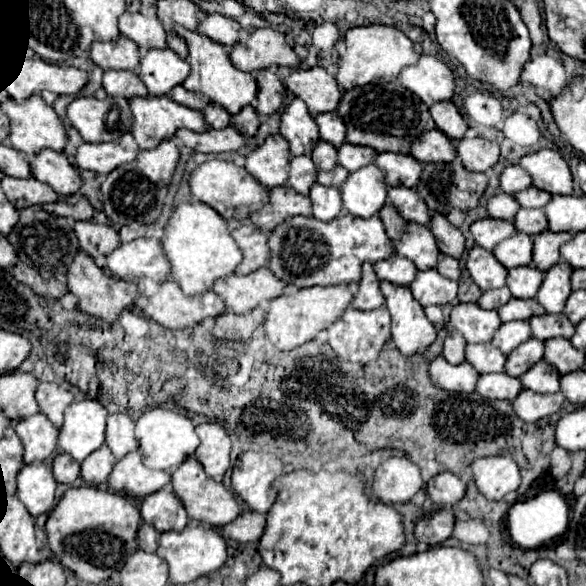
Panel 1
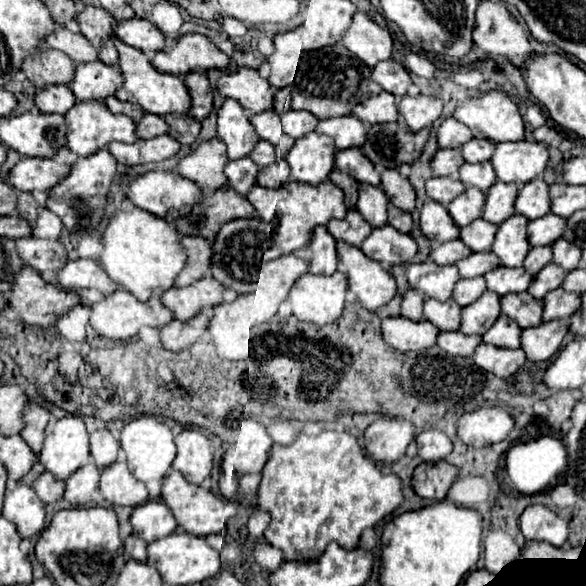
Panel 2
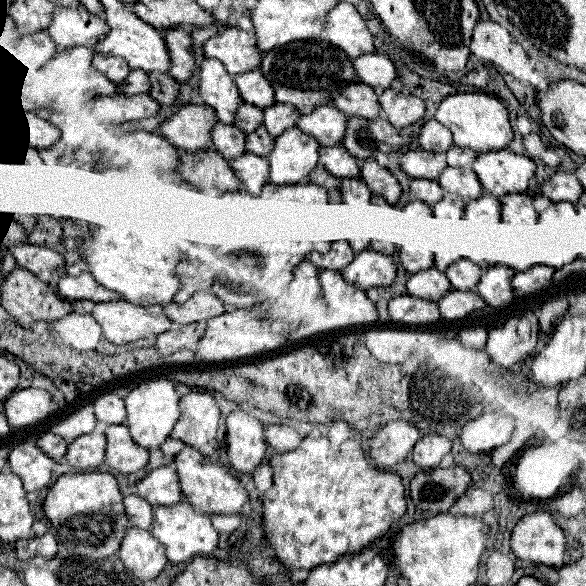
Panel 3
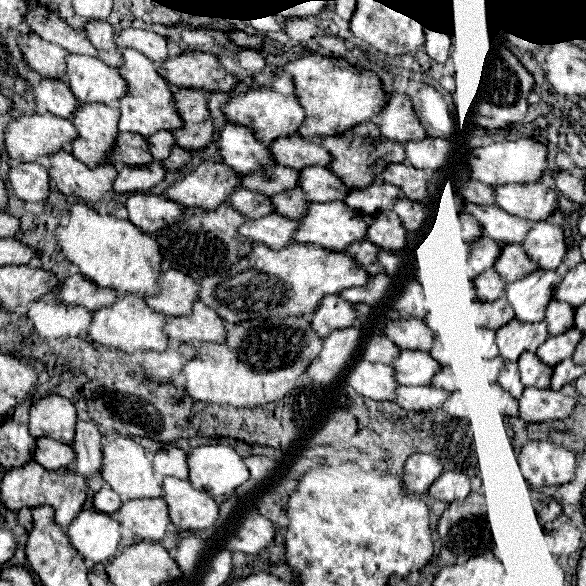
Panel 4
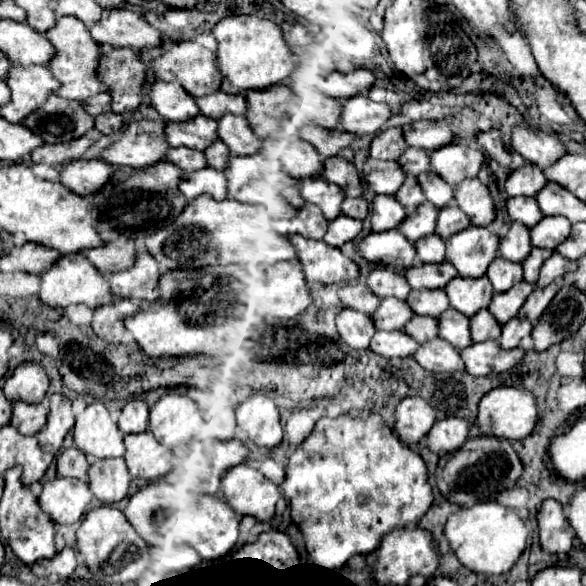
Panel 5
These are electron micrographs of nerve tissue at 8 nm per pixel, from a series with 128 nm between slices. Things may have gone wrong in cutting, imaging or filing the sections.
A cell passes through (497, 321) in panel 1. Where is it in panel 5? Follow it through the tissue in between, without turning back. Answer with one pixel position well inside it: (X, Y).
(387, 283)

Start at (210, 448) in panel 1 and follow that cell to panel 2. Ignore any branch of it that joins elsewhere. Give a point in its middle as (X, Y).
(195, 460)

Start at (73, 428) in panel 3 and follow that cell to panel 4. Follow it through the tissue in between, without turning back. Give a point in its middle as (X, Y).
(128, 473)

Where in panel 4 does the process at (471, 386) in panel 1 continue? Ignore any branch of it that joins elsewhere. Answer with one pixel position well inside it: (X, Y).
(374, 380)

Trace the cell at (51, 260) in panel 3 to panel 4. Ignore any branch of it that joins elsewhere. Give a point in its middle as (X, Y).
(5, 252)

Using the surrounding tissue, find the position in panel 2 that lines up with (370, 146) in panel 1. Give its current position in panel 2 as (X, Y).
(324, 112)

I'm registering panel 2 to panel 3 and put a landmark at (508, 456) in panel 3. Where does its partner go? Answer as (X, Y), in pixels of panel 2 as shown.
(513, 444)

